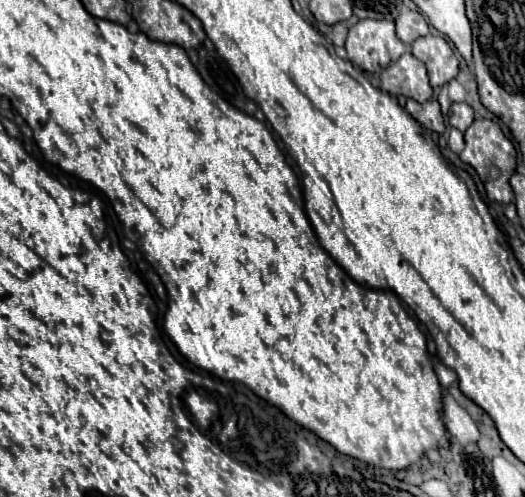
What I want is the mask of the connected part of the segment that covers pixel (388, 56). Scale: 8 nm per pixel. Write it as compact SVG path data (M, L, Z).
M360 19L348 31L348 59L366 73L380 73L404 51L406 45L396 37L392 21Z

